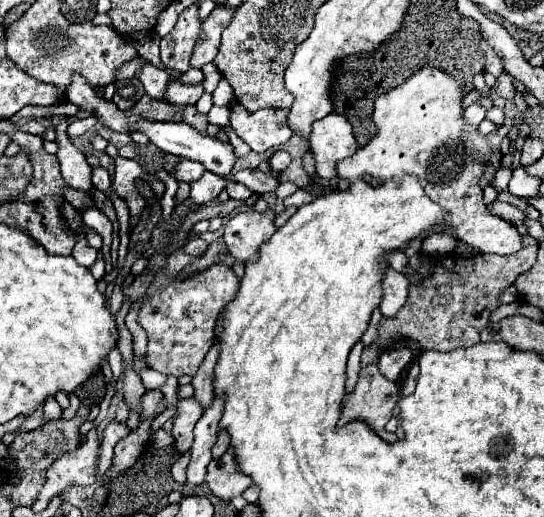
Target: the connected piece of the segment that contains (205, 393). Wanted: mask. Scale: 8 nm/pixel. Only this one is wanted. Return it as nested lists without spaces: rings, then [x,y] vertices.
[[[213,345],[209,349],[209,353],[205,355],[197,375],[193,377],[193,389],[195,389],[195,399],[201,403],[203,411],[211,405],[213,401],[213,371],[215,371],[215,363],[217,363],[217,357],[219,357],[219,347]]]

